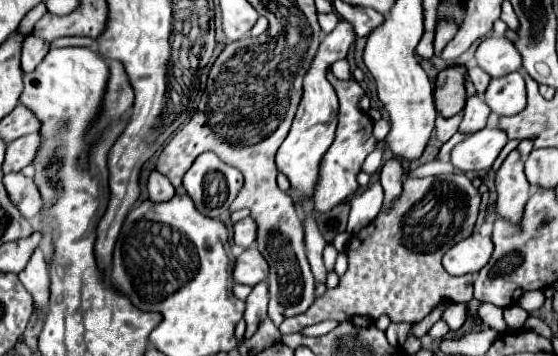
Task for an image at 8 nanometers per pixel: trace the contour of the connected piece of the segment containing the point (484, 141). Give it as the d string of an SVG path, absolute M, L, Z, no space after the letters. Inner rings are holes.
M484 127L478 133L466 135L466 139L452 149L450 163L464 173L488 169L492 167L494 159L498 157L506 143L508 143L506 133L502 133L500 129Z

